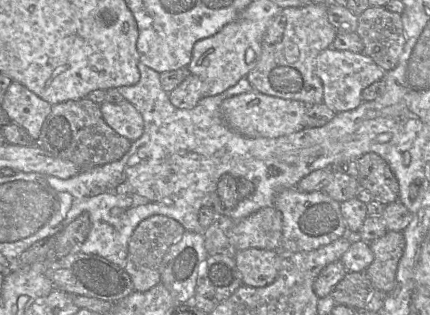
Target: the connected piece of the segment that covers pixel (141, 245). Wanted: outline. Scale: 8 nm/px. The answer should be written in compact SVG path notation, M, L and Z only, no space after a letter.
M153 215L141 221L128 242L125 271L131 278L134 291L146 292L160 283L160 265L169 247L185 232L175 219L164 215Z

